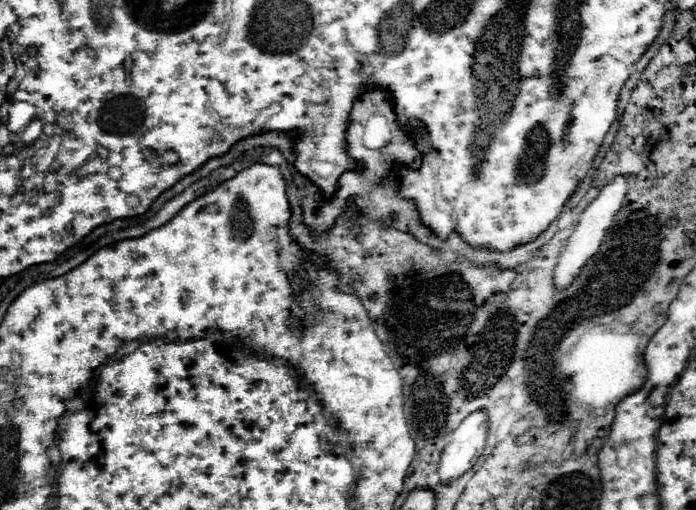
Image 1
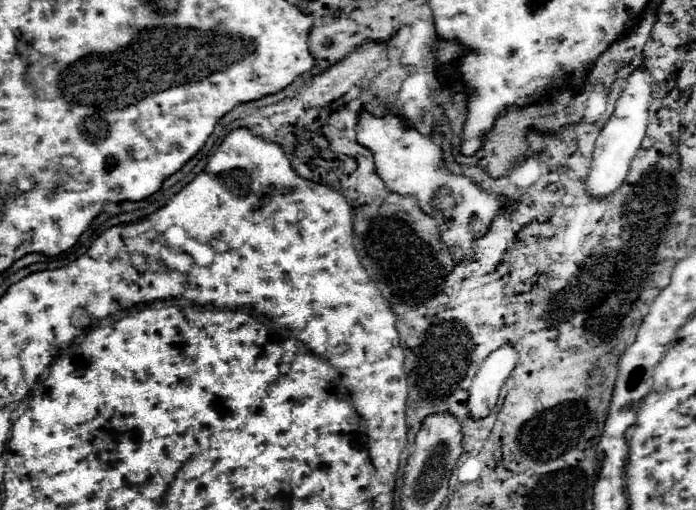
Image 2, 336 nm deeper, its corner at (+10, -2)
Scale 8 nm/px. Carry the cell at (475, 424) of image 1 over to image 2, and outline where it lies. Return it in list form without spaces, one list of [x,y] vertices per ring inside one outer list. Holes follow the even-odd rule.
[[[502,346],[482,362],[470,386],[470,396],[466,402],[470,418],[480,420],[494,410],[498,402],[498,392],[504,380],[510,376],[514,364],[516,364],[516,350],[512,346]]]

